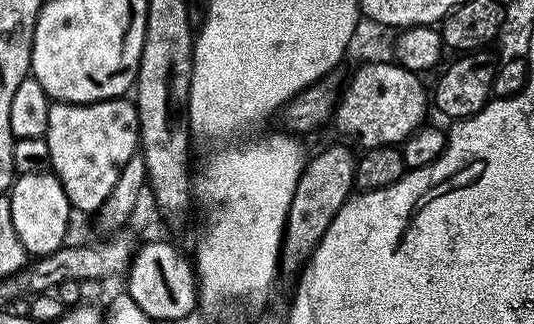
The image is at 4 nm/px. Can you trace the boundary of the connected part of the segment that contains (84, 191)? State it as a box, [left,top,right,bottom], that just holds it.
[44,98,139,213]

